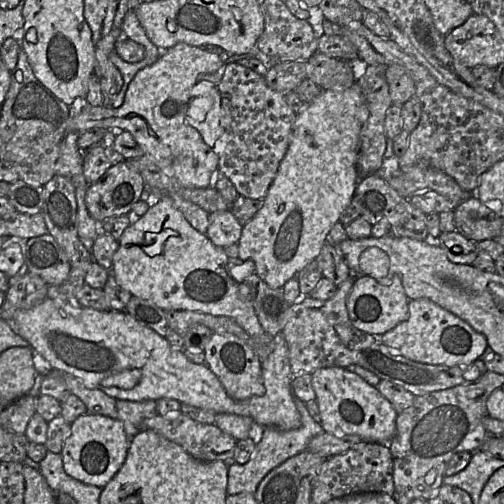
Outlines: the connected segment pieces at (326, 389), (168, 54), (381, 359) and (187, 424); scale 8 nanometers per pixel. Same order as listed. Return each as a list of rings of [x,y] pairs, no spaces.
[[[341,367],[320,368],[311,377],[323,431],[335,436],[354,434],[365,442],[388,445],[396,433],[398,413],[376,387]]]
[[[178,43],[172,48],[162,50],[153,64],[139,70],[129,83],[123,103],[117,107],[93,106],[84,108],[68,117],[68,131],[82,132],[100,127],[107,130],[128,131],[143,150],[143,154],[152,158],[166,173],[187,187],[207,188],[211,185],[211,176],[218,169],[218,155],[213,147],[221,135],[220,114],[221,96],[216,85],[204,80],[207,75],[219,75],[225,67],[223,57],[218,52]]]
[[[380,343],[373,344],[362,350],[358,355],[356,363],[374,373],[379,379],[398,384],[415,396],[444,390],[457,385],[470,384],[487,372],[487,368],[481,359],[477,359],[469,364],[455,366],[425,364],[406,358]]]
[[[180,411],[171,412],[166,415],[156,414],[146,418],[142,423],[142,429],[153,430],[180,445],[192,457],[201,461],[222,460],[226,463],[234,463],[237,440],[223,432],[213,424],[203,424],[192,420]]]

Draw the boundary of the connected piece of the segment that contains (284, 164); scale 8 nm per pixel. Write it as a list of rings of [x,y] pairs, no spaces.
[[[355,82],[344,90],[321,92],[296,115],[288,148],[280,161],[277,173],[262,208],[243,226],[238,243],[238,258],[251,260],[256,274],[270,288],[282,288],[312,260],[316,259],[327,236],[340,215],[349,205],[360,179],[356,162],[360,145],[360,132],[368,117],[368,108],[360,86]]]

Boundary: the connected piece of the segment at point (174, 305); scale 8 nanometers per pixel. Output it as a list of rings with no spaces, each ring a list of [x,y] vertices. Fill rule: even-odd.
[[[163,195],[144,215],[130,224],[118,241],[119,247],[113,256],[109,272],[132,296],[148,300],[165,311],[189,310],[229,317],[252,336],[265,333],[255,313],[253,302],[240,293],[241,284],[228,273],[229,257],[224,248],[216,246],[206,234],[194,229],[168,195]]]

